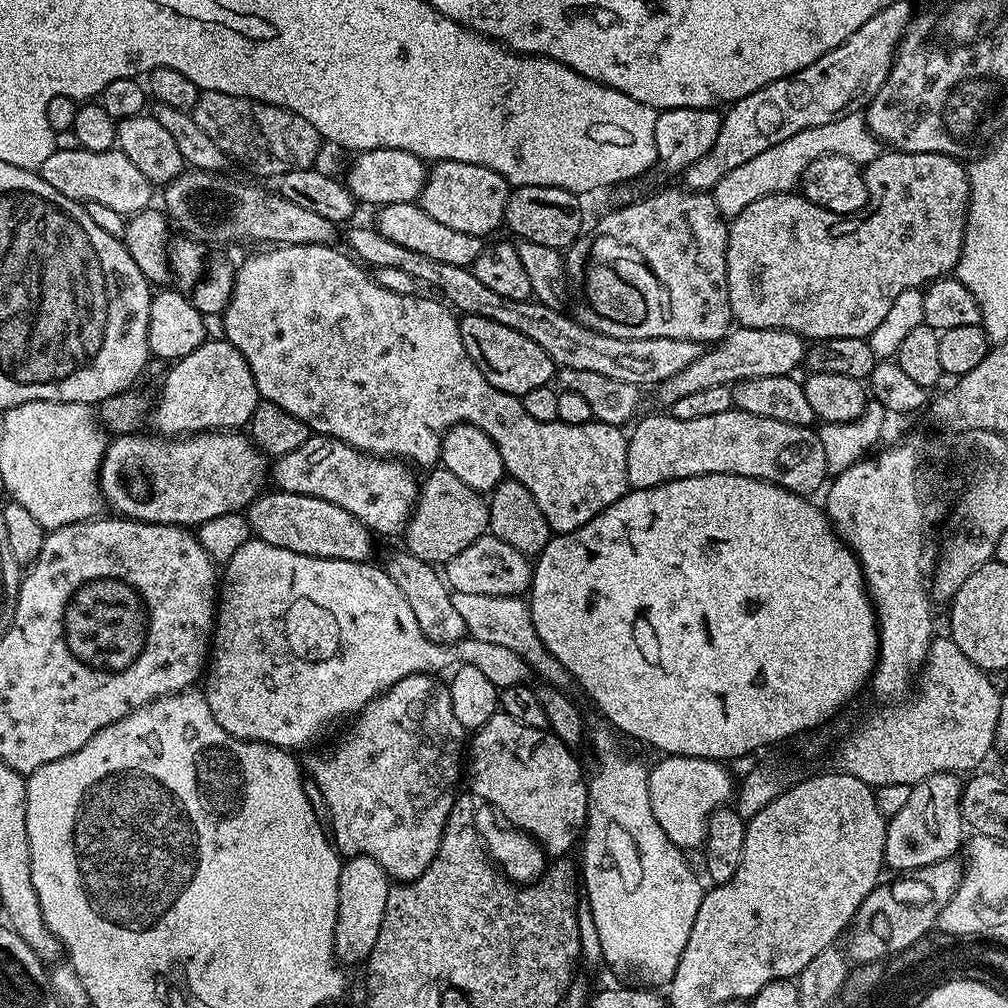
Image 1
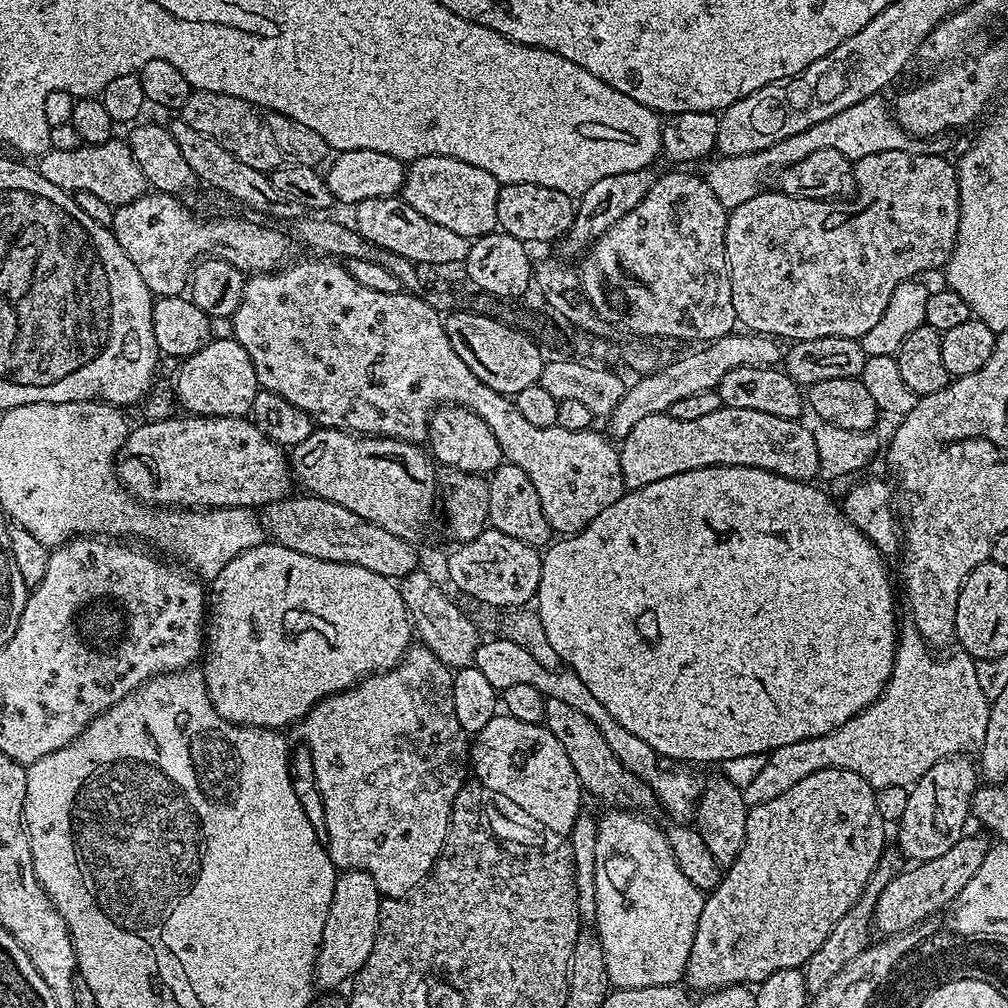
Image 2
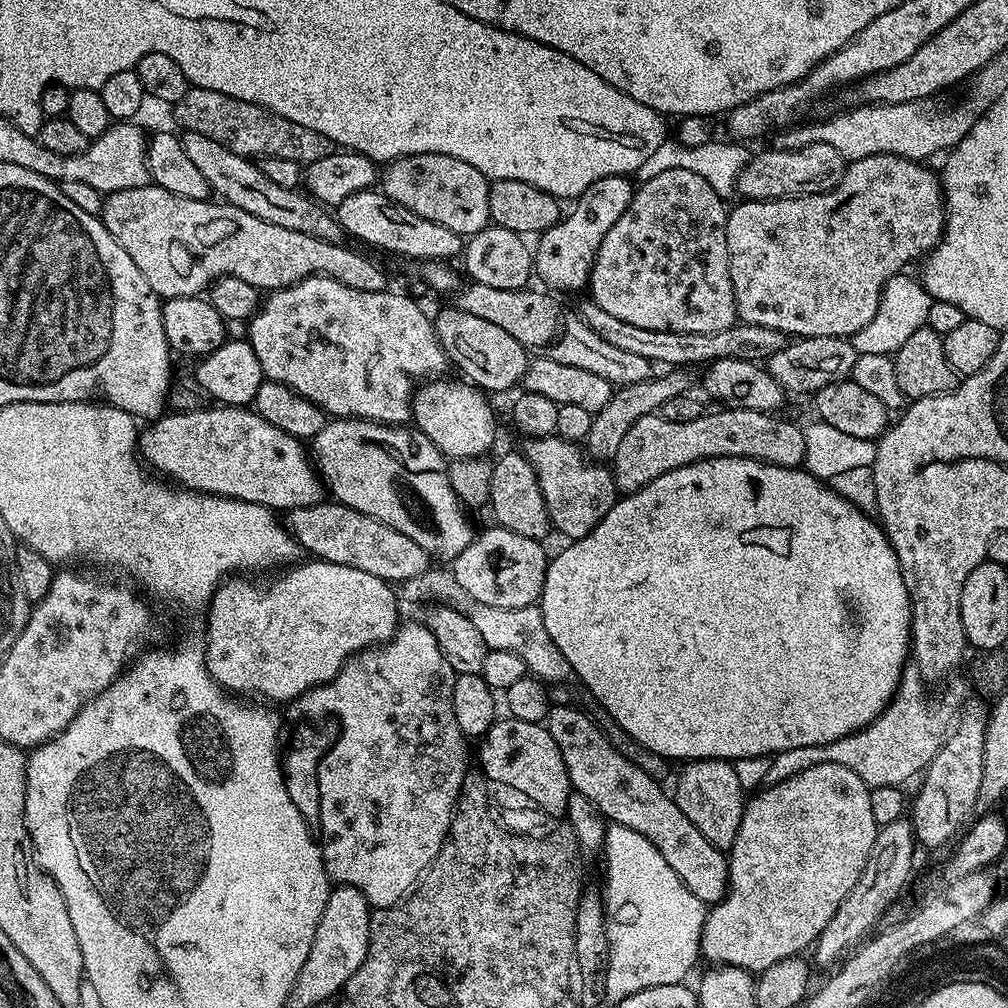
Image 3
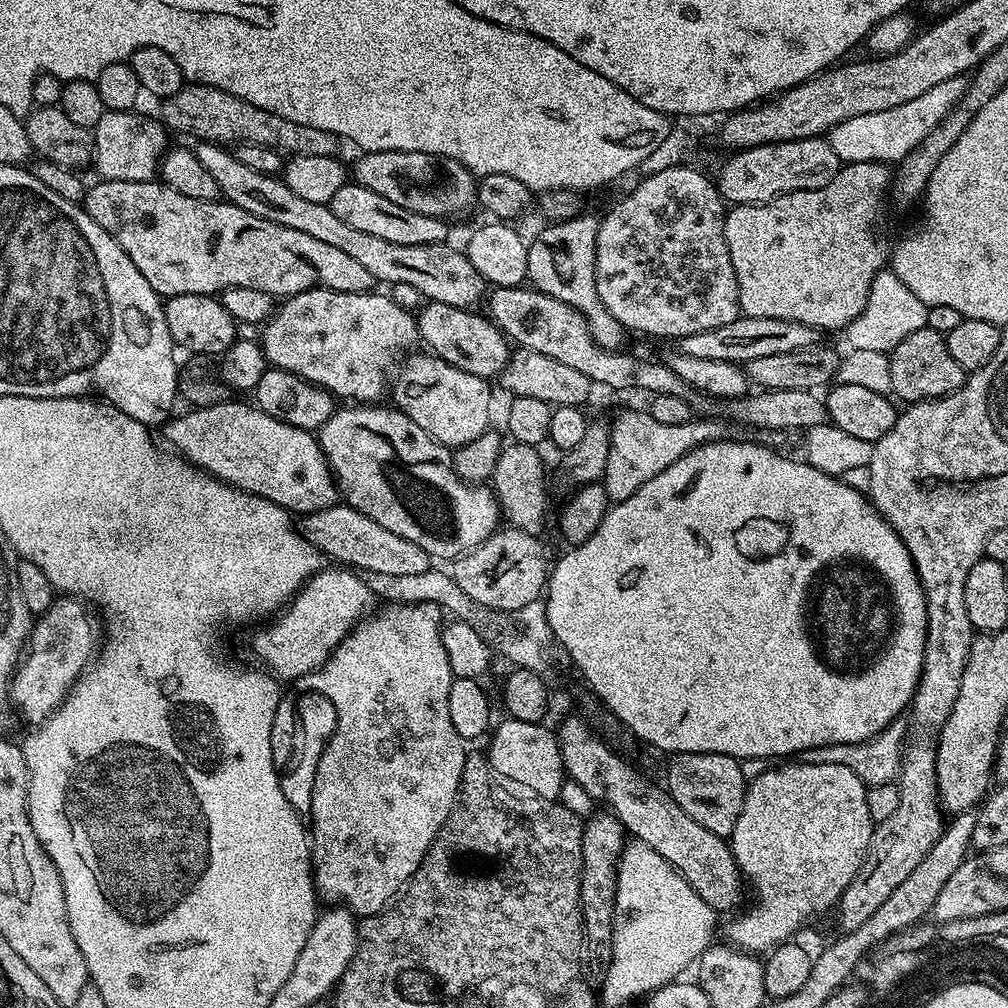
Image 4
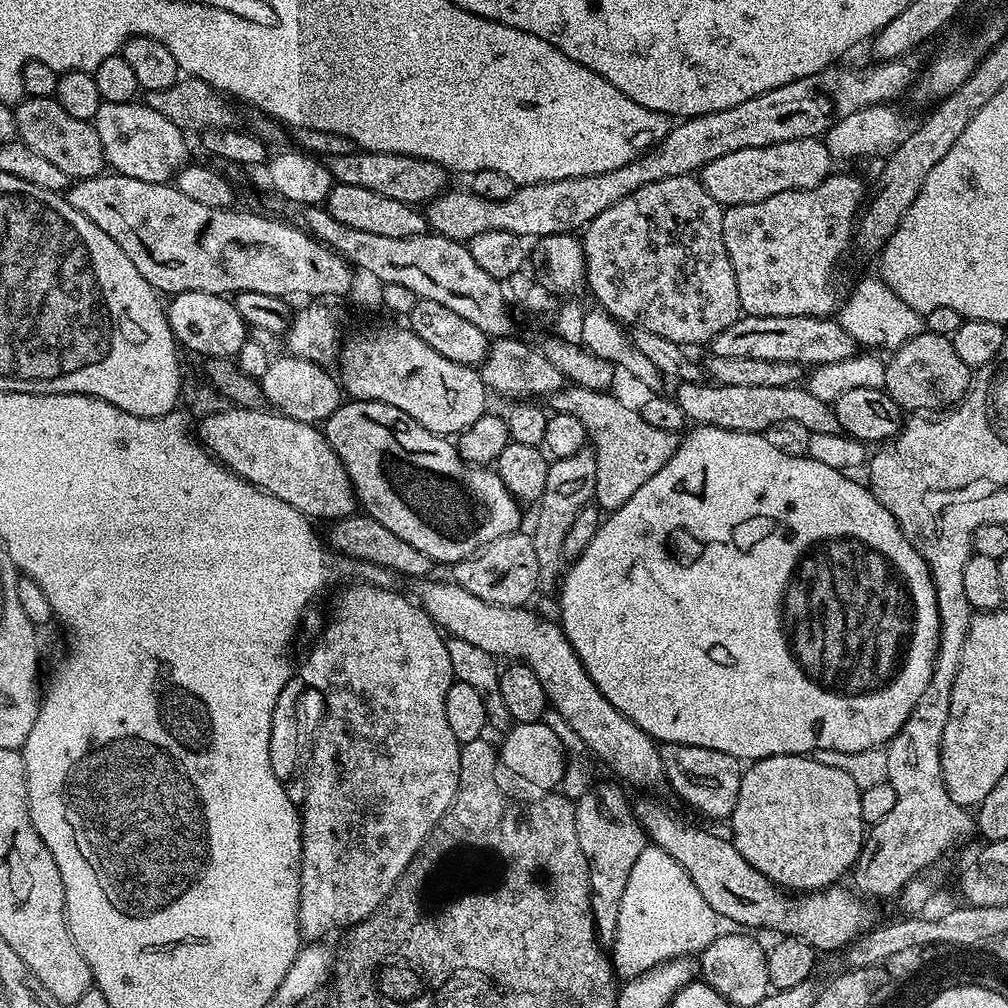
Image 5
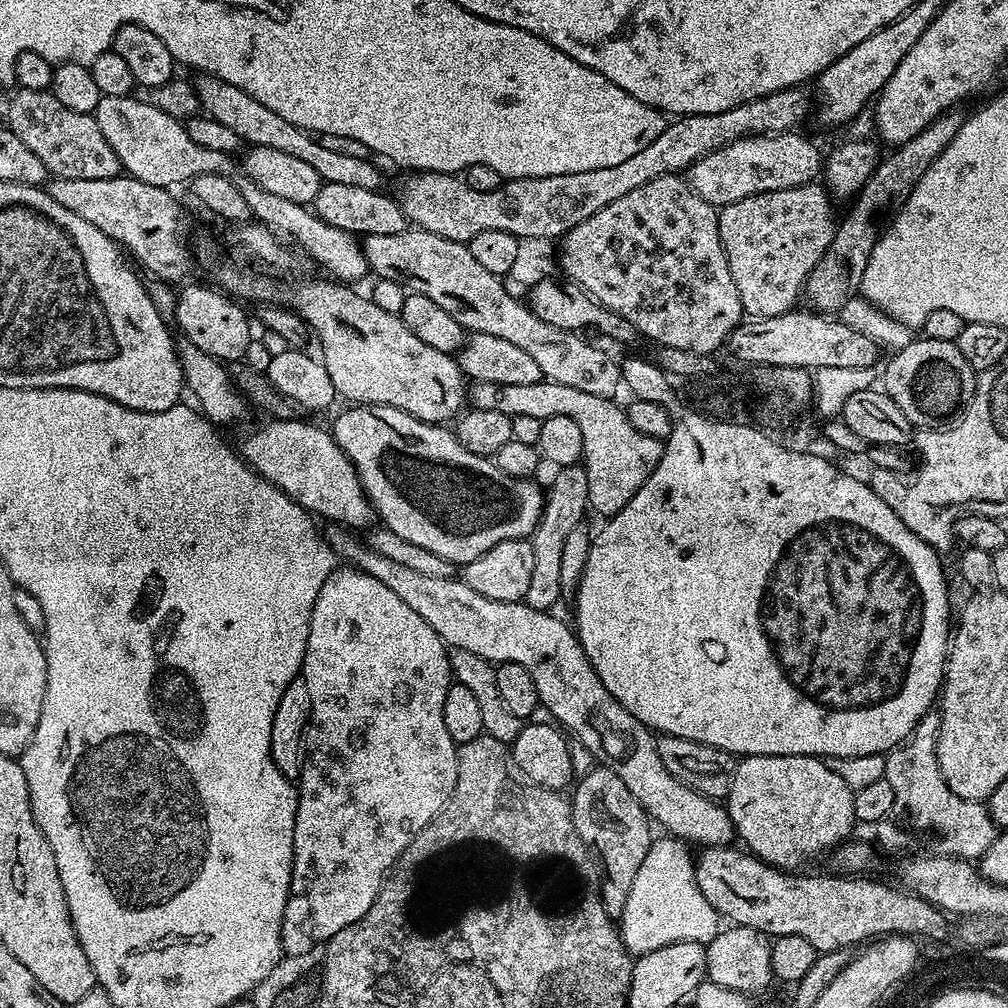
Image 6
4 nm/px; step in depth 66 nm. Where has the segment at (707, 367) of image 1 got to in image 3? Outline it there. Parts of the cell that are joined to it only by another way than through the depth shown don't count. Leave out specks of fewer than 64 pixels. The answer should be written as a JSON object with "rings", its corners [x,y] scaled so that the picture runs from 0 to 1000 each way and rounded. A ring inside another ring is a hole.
{"rings":[[[663,367],[660,373],[648,371],[643,377],[629,379],[628,382],[612,384],[607,390],[605,399],[597,403],[597,407],[589,410],[585,419],[585,431],[581,438],[581,448],[586,455],[592,458],[606,457],[607,452],[617,439],[617,434],[629,419],[638,413],[654,410],[657,399],[663,399],[665,395],[673,395],[684,388],[683,369],[679,367]]]}

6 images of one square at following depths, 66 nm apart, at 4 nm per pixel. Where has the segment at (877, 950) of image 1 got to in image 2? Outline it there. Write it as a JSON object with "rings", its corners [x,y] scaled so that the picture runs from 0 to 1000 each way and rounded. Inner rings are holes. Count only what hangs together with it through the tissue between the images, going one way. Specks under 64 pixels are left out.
{"rings":[[[953,828],[952,833],[946,835],[946,839],[938,843],[938,847],[935,847],[935,851],[923,851],[906,856],[902,865],[894,864],[883,875],[879,875],[875,887],[871,887],[871,895],[865,908],[868,924],[873,924],[874,930],[912,922],[916,918],[916,913],[923,912],[928,905],[935,904],[937,900],[939,902],[947,894],[958,875],[962,875],[962,871],[970,867],[970,859],[974,859],[974,851],[978,851],[982,840],[979,828],[960,828]]]}

